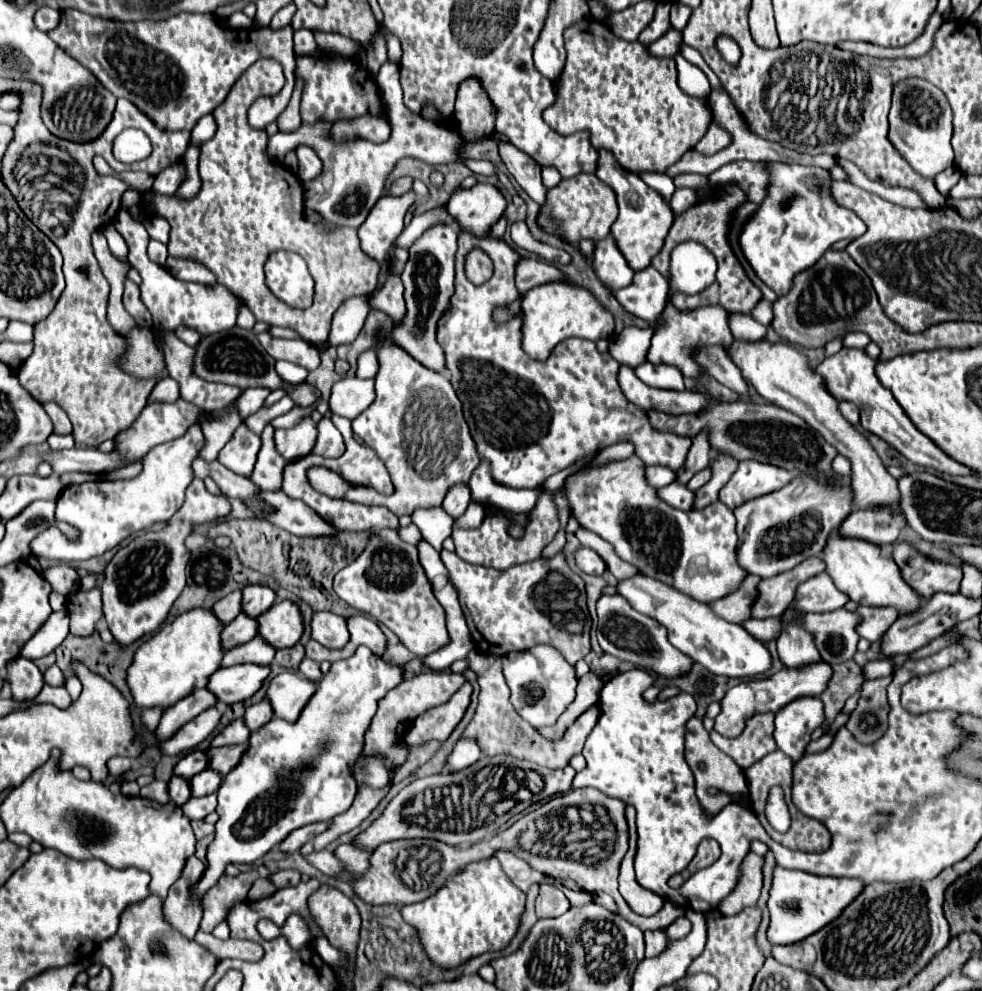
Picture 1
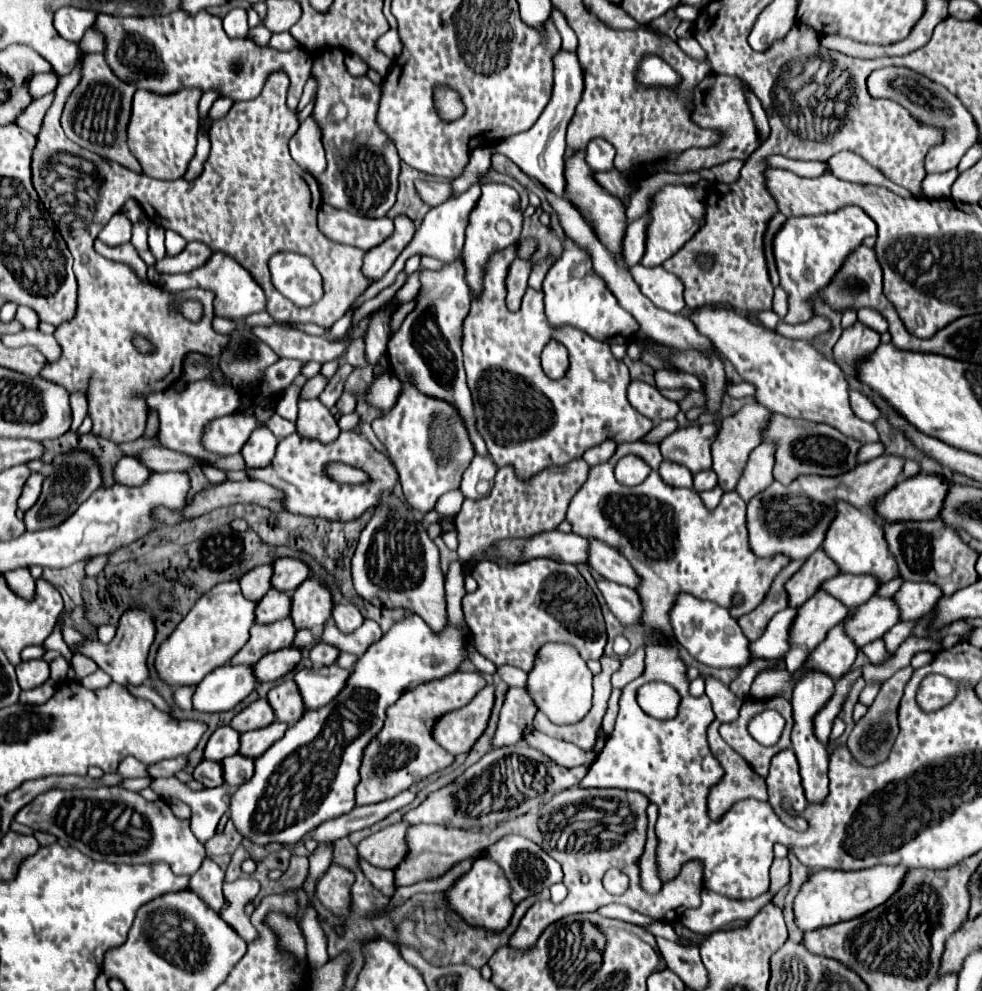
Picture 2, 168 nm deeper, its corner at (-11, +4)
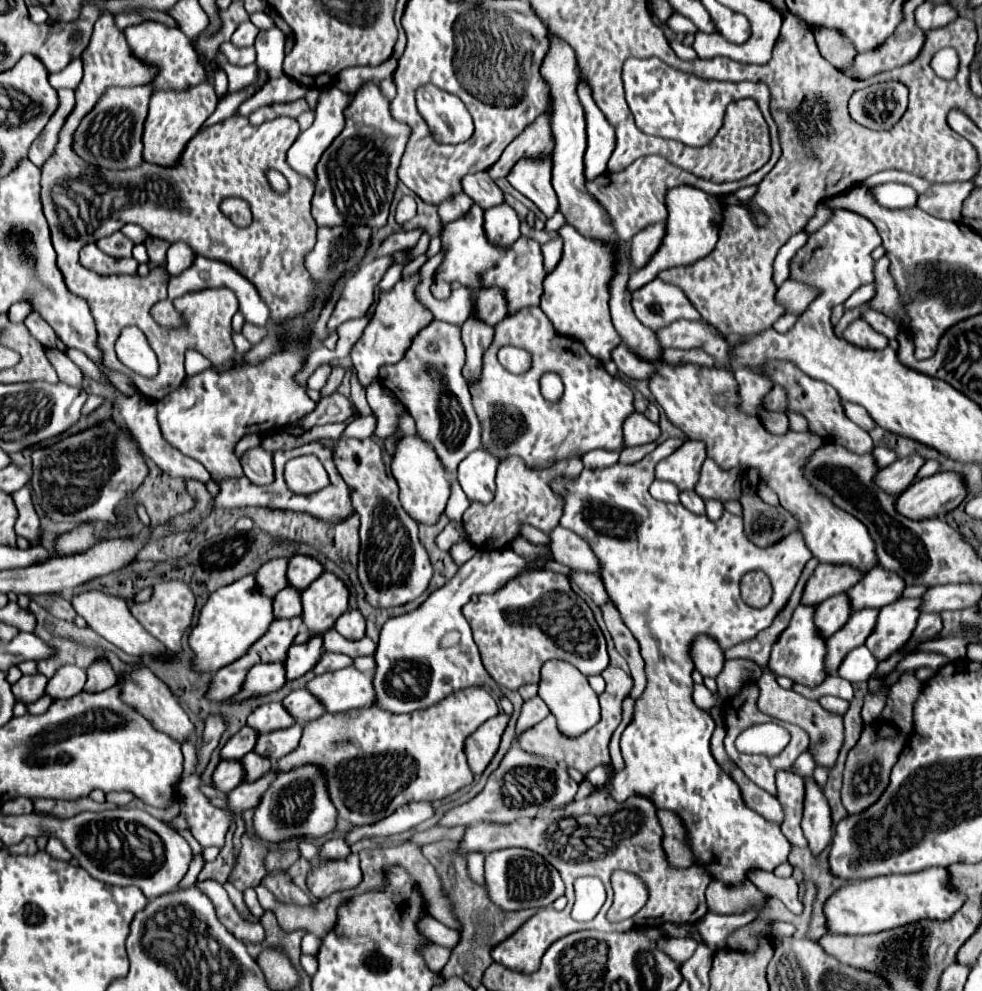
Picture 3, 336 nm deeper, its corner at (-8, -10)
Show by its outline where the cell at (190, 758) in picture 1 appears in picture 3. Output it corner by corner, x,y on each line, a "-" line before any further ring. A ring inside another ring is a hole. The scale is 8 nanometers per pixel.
244,726
238,734
234,734
234,736
220,748
220,760
224,760
224,758
240,760
244,754
252,752
252,748
254,748
254,744
256,744
256,738
258,738
258,734
256,734
252,728

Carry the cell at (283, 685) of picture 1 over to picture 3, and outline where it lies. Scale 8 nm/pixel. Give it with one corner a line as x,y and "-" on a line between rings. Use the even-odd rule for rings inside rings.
354,666
312,678
306,690
322,702
328,714
346,714
374,702
372,674
358,672

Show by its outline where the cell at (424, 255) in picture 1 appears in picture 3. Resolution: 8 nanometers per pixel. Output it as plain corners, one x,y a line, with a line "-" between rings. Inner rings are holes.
432,320
416,334
404,358
398,364
380,368
380,382
394,392
408,408
416,422
420,436
430,442
444,462
448,472
456,472
458,464
474,450
480,448
480,422
474,414
470,390
462,376
464,344
460,324

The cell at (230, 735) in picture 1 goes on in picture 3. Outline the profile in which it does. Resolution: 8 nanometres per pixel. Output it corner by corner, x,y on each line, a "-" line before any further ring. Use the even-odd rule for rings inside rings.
280,702
262,704
248,716
248,726
252,726
252,730
256,730
258,734
290,728
292,724
294,724
294,718
284,710

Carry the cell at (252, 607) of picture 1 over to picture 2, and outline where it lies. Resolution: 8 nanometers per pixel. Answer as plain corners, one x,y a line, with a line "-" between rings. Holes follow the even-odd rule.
277,558
275,560
275,572
273,572
273,588
281,592
295,590
303,580
307,580
311,574
309,566
303,560
297,558

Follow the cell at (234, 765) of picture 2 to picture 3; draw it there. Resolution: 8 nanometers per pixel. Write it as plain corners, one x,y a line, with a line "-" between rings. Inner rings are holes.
254,752
246,754
246,756
240,760
240,764
244,766
244,782
256,782
256,780
260,780
264,774
268,774
268,770
272,768
266,758
262,758
262,756
254,754

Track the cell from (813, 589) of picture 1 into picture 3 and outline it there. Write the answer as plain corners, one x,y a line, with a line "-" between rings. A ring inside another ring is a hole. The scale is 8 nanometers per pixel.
876,566
846,594
850,598
852,610
864,610
864,608
882,608
890,602
896,602
902,590
904,580
898,574
884,570
882,566

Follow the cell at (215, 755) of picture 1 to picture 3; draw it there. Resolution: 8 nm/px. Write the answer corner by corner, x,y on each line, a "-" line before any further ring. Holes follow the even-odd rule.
294,724
294,726
284,728
284,730
270,732
270,734
262,734
256,740
254,752
268,758
272,762
272,766
276,766
282,756
290,754
298,746
300,736
302,736
302,726
300,724

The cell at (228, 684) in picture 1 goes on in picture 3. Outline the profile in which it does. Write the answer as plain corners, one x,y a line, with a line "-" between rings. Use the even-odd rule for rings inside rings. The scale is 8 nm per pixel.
312,636
306,644
290,646
288,656
284,660
286,680
296,680
304,676
312,666
320,660
322,654
322,636

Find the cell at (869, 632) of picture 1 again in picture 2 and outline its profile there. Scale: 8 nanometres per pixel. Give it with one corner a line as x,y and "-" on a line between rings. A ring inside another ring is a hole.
903,582
901,590
893,596
901,610
901,620
919,620
937,606
943,592
935,584
927,582

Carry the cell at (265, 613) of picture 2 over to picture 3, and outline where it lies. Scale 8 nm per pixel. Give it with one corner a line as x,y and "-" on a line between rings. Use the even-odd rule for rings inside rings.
284,588
278,596
274,596
274,618
294,618
302,614
300,592
294,588

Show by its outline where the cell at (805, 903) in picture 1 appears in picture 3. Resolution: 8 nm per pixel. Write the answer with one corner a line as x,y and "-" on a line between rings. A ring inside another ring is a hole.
928,868
916,874
876,876
850,882
838,888
824,902
824,926
832,934
874,934
922,918
950,918
964,902
964,896
950,886
946,868

